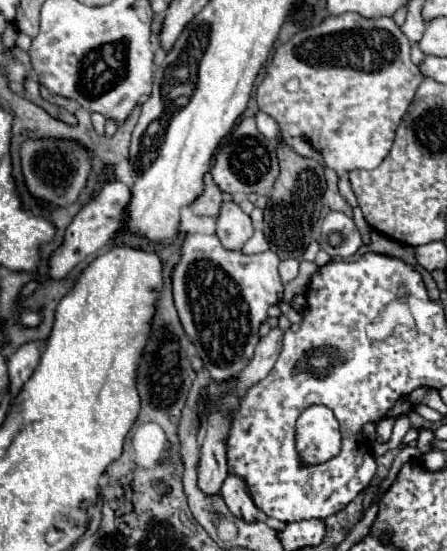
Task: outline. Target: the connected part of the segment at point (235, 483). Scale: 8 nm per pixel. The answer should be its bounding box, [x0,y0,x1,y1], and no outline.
[221,474,257,520]

